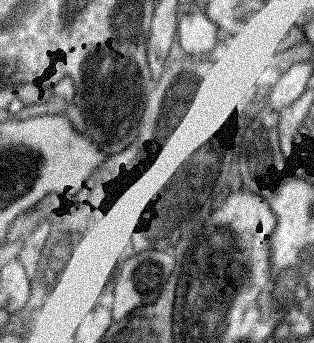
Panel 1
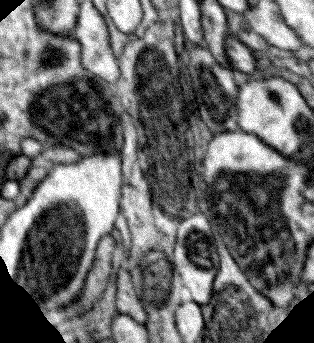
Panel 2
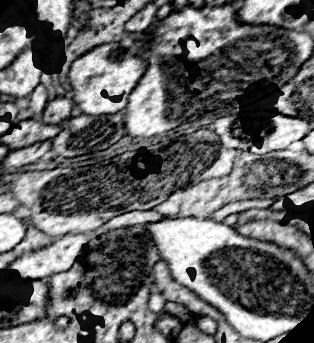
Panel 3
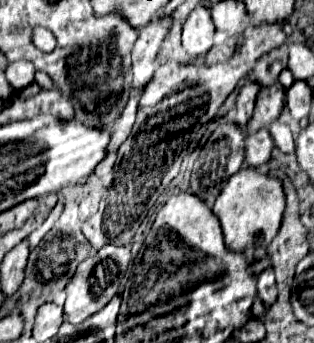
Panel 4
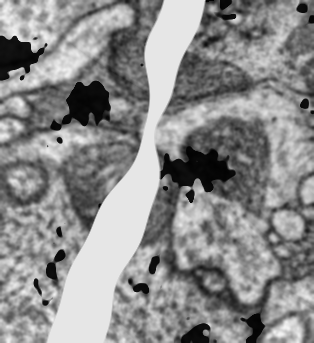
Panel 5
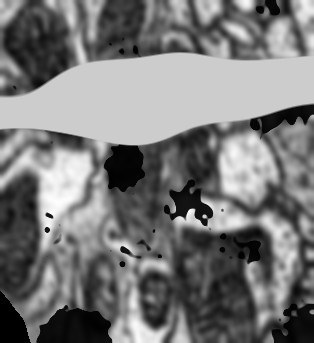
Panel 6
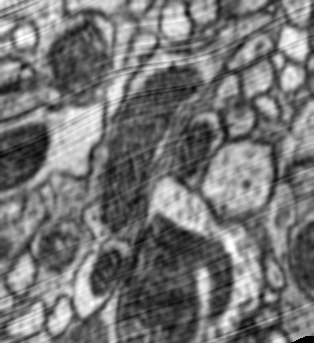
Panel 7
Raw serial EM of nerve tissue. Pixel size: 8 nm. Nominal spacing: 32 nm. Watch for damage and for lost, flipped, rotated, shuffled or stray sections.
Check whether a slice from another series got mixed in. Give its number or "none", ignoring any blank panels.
5

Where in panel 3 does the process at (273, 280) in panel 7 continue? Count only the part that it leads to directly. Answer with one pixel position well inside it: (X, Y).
(140, 21)

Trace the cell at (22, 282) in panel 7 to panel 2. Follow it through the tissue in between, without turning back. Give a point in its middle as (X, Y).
(128, 302)

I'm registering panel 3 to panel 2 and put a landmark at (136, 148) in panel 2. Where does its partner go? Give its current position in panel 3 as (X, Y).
(145, 210)

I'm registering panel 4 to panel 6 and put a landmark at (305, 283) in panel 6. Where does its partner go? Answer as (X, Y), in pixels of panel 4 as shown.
(243, 338)

